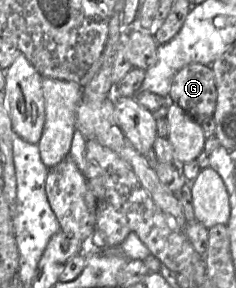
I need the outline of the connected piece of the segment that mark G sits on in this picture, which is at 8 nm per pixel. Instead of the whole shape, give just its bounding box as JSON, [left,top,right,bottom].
[168,63,217,123]

